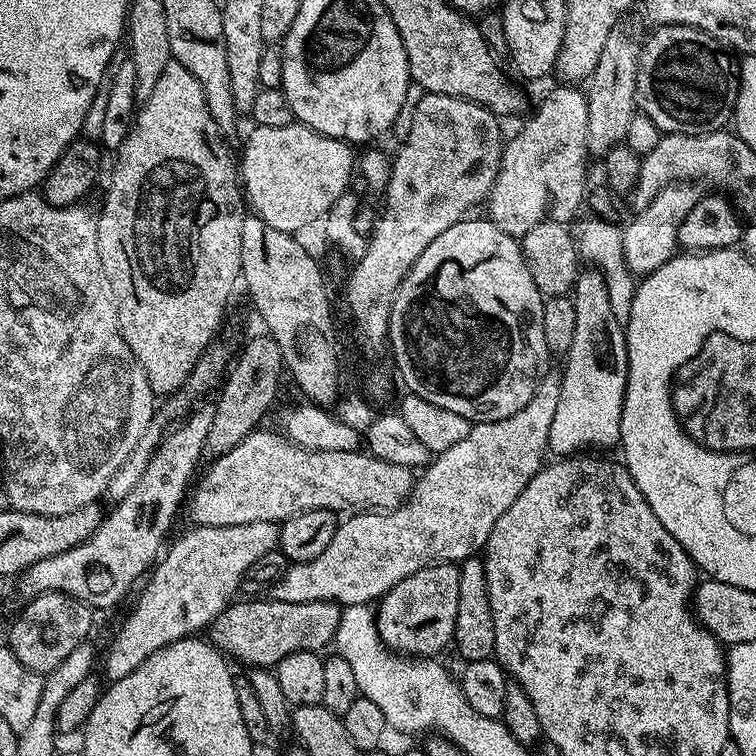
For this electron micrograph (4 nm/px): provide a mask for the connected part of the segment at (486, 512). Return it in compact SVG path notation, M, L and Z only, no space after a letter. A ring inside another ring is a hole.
M548 374L538 386L534 398L530 398L530 402L526 402L518 414L510 414L510 418L485 424L472 424L462 442L439 453L423 469L424 477L415 481L414 495L407 506L395 508L393 512L358 512L341 519L330 546L326 546L318 558L292 564L285 571L284 579L274 589L275 599L286 602L333 600L341 606L371 605L383 598L391 588L398 586L402 578L410 578L410 574L426 566L459 562L477 555L487 545L498 518L502 518L518 494L526 490L530 478L534 478L534 474L545 467L544 452L549 451L550 422L554 422L554 410L558 410L559 397L557 377Z

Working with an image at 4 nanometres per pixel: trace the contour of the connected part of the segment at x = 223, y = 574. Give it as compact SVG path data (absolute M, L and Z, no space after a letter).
M250 522L242 526L191 529L181 540L173 539L162 559L151 569L148 585L136 600L132 613L116 634L108 653L103 653L103 675L109 681L126 678L150 654L179 640L186 640L203 633L208 625L233 603L240 587L240 580L254 566L277 547L280 529L270 522Z

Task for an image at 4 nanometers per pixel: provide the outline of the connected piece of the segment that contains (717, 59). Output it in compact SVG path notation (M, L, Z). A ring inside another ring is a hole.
M660 24L657 32L647 37L644 47L640 50L640 61L638 62L638 78L636 79L636 98L638 108L643 115L650 118L650 122L654 122L654 126L660 128L661 133L681 132L687 136L704 136L708 132L718 132L725 127L724 124L733 119L734 116L734 98L740 89L740 73L738 71L737 61L732 61L733 53L724 45L719 44L714 37L702 30L695 28L690 24Z

